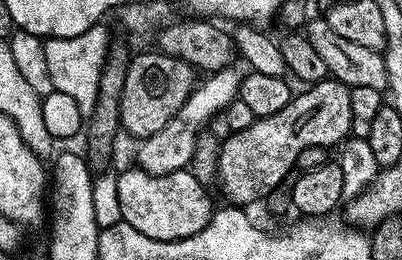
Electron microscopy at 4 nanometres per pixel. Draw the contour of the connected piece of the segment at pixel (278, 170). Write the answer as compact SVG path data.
M325 79L319 81L316 85L309 85L303 90L305 93L297 92L293 96L290 103L286 103L286 107L282 107L282 111L278 111L278 115L270 115L269 117L262 117L257 119L252 126L247 127L244 131L238 131L237 133L231 133L227 138L222 141L220 147L220 158L218 159L218 171L216 172L218 178L218 186L229 197L231 204L236 207L248 207L248 204L251 201L258 201L258 203L263 202L265 197L272 189L274 189L278 183L282 182L282 179L288 172L296 169L296 160L298 155L301 154L303 150L308 147L314 147L315 145L318 148L327 150L330 145L339 146L341 142L345 140L352 132L352 120L350 119L350 88L349 86L343 85L341 81L335 79Z

